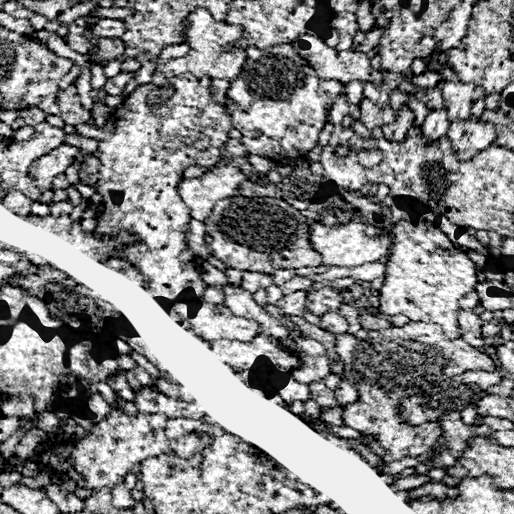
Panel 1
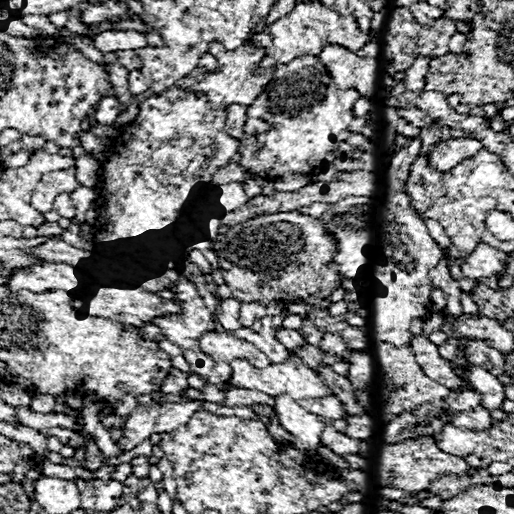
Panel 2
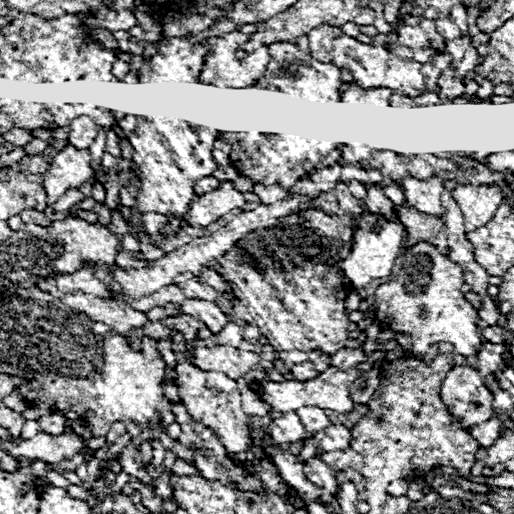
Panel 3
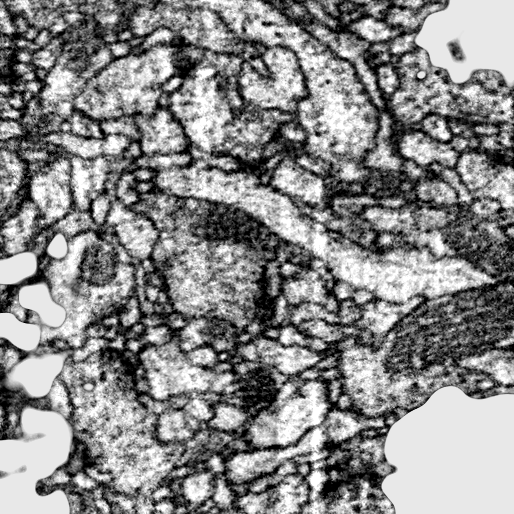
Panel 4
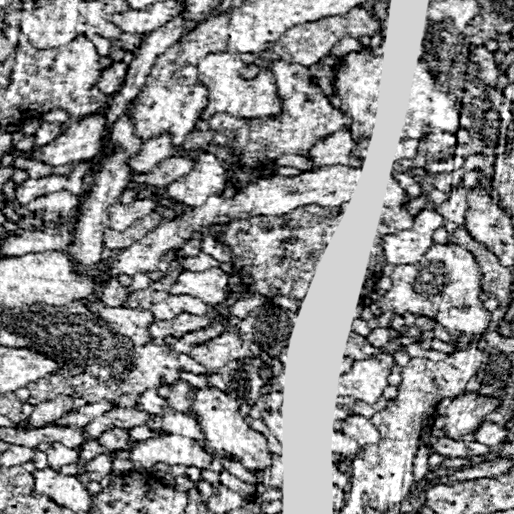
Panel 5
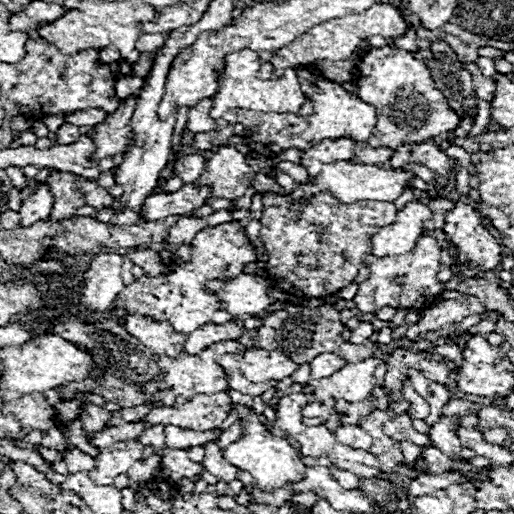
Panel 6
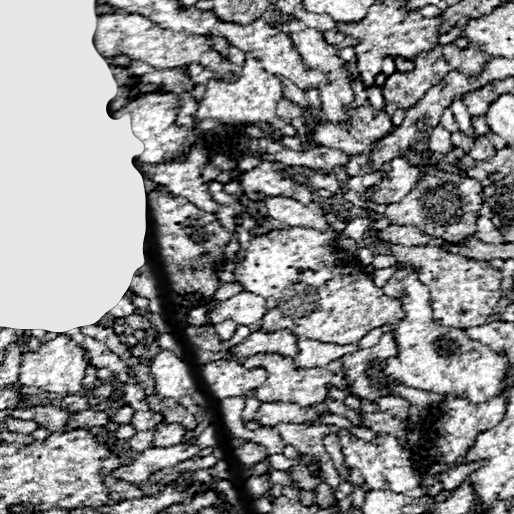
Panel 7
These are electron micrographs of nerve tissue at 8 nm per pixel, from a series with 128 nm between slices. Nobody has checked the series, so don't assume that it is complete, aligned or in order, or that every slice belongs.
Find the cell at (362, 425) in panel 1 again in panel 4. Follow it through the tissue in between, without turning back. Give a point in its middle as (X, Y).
(117, 432)

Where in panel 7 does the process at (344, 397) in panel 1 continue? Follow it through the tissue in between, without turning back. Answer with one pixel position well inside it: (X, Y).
(168, 435)

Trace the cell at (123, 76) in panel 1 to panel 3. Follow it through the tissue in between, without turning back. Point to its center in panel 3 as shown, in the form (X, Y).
(84, 132)

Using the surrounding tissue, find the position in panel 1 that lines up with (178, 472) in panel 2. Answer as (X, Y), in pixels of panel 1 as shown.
(151, 490)

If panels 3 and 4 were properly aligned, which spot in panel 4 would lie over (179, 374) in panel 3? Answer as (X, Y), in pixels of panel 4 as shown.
(338, 369)

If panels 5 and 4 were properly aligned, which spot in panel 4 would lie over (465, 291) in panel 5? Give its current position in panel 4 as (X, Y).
(64, 286)

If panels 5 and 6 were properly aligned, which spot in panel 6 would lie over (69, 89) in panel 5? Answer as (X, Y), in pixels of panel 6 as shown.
(86, 92)

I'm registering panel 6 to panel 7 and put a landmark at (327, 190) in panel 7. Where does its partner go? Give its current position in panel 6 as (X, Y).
(180, 174)

